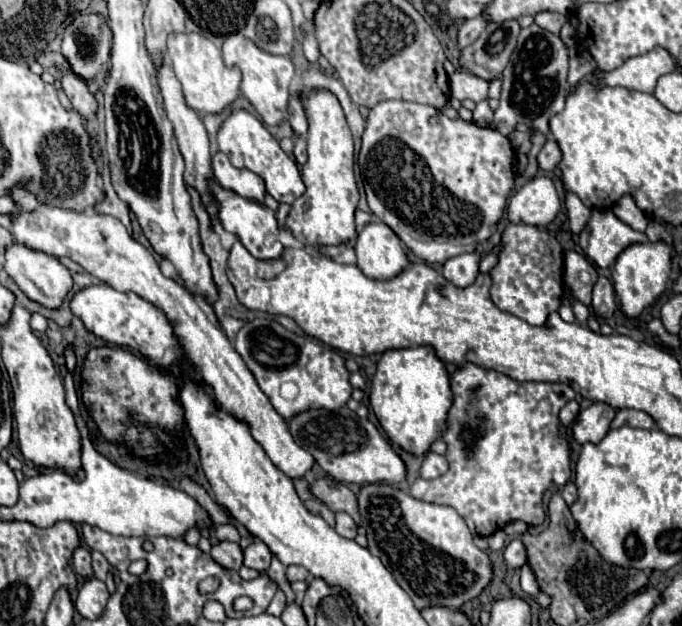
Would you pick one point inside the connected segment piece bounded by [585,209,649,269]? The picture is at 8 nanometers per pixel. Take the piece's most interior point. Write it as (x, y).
(608, 236)

